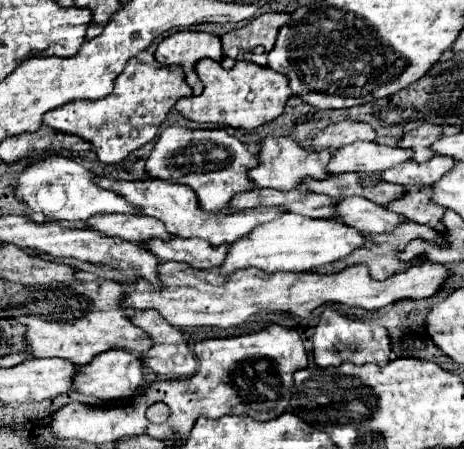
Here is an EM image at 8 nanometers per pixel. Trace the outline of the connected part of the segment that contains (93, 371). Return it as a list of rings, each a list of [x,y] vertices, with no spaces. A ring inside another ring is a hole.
[[[108,350],[92,360],[92,364],[86,364],[78,370],[74,388],[86,396],[112,402],[112,400],[128,400],[134,396],[134,392],[140,388],[144,378],[144,364],[138,356],[132,352],[120,352],[120,350]]]

